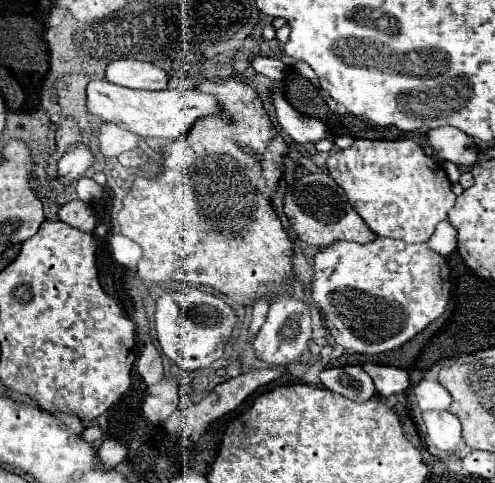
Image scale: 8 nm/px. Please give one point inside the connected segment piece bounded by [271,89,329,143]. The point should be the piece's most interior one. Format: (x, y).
(303, 129)

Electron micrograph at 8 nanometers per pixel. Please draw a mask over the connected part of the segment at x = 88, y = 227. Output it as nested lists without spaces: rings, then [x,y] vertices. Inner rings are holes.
[[[69,201],[63,207],[59,207],[59,219],[81,229],[81,231],[93,231],[95,227],[95,215],[89,203],[85,201]]]

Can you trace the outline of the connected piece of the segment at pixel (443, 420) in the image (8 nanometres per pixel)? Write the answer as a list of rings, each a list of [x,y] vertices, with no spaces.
[[[427,411],[423,413],[427,435],[435,447],[443,451],[453,451],[461,443],[461,423],[449,411]]]

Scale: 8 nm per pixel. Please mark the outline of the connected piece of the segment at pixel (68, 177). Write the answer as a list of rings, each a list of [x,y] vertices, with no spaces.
[[[75,143],[65,151],[65,155],[59,161],[59,177],[63,179],[65,185],[71,185],[85,176],[93,163],[95,155],[91,153],[89,143]]]

